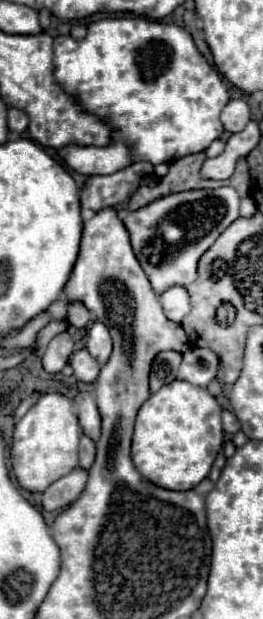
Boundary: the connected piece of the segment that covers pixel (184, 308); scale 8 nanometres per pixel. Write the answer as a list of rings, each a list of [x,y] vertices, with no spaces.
[[[175,286],[171,290],[167,290],[165,294],[161,294],[161,304],[165,310],[165,316],[173,322],[181,322],[187,312],[189,312],[189,296],[187,290],[181,286]]]

